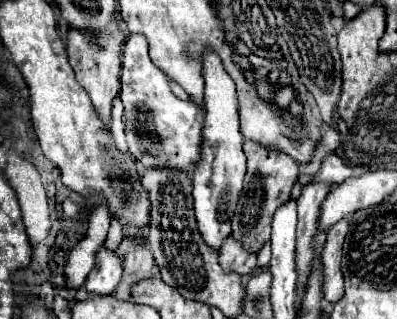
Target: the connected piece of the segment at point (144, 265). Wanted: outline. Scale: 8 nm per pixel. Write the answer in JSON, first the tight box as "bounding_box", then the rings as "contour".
{"bounding_box":[114,237,154,299],"contour":[[[128,237],[120,243],[120,247],[116,249],[116,255],[124,265],[124,273],[114,295],[118,299],[130,299],[132,285],[144,277],[150,277],[150,273],[154,273],[154,259],[144,241],[128,239]]]}

